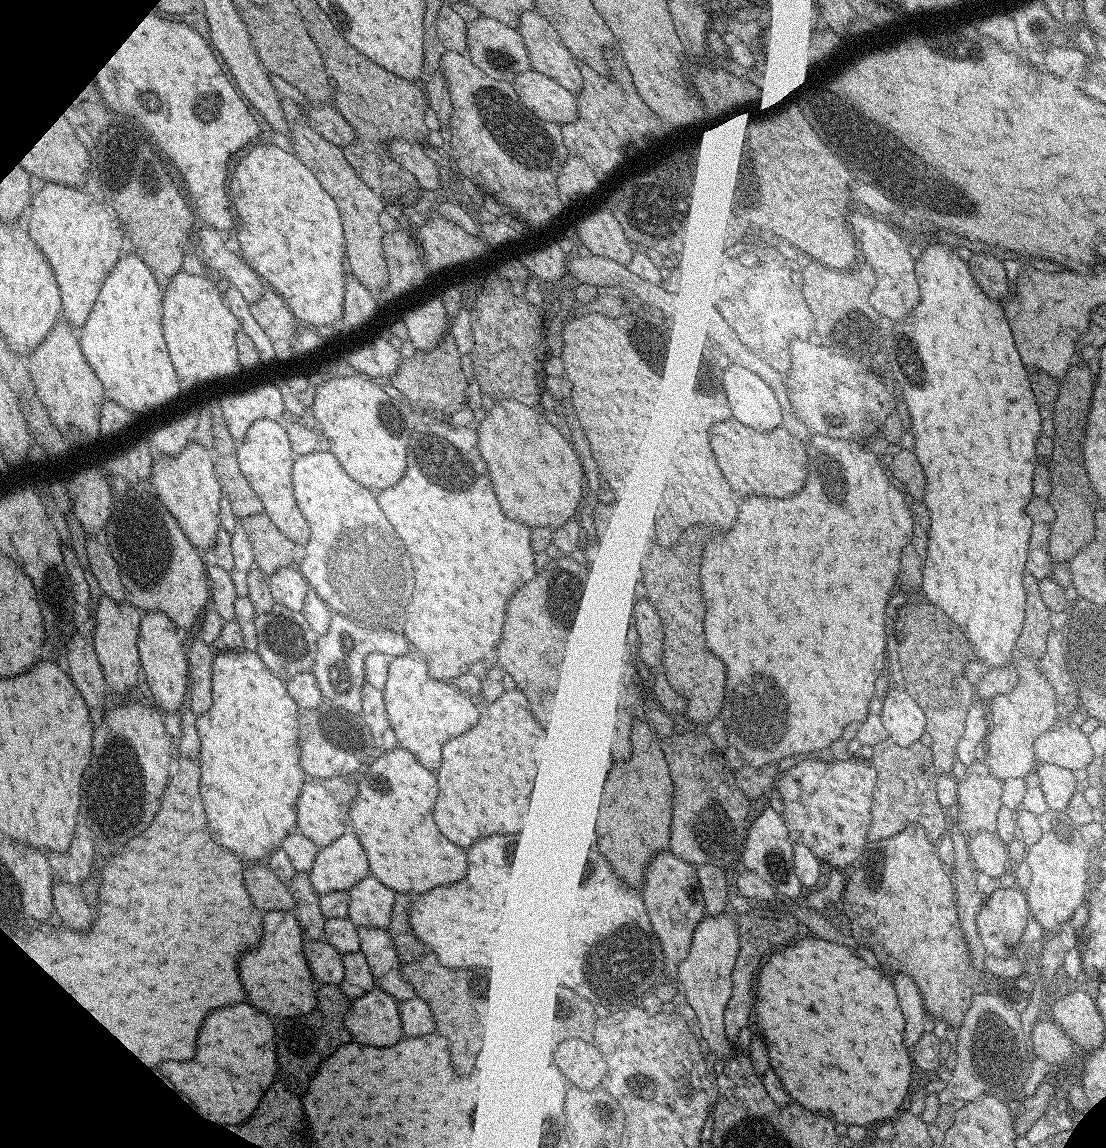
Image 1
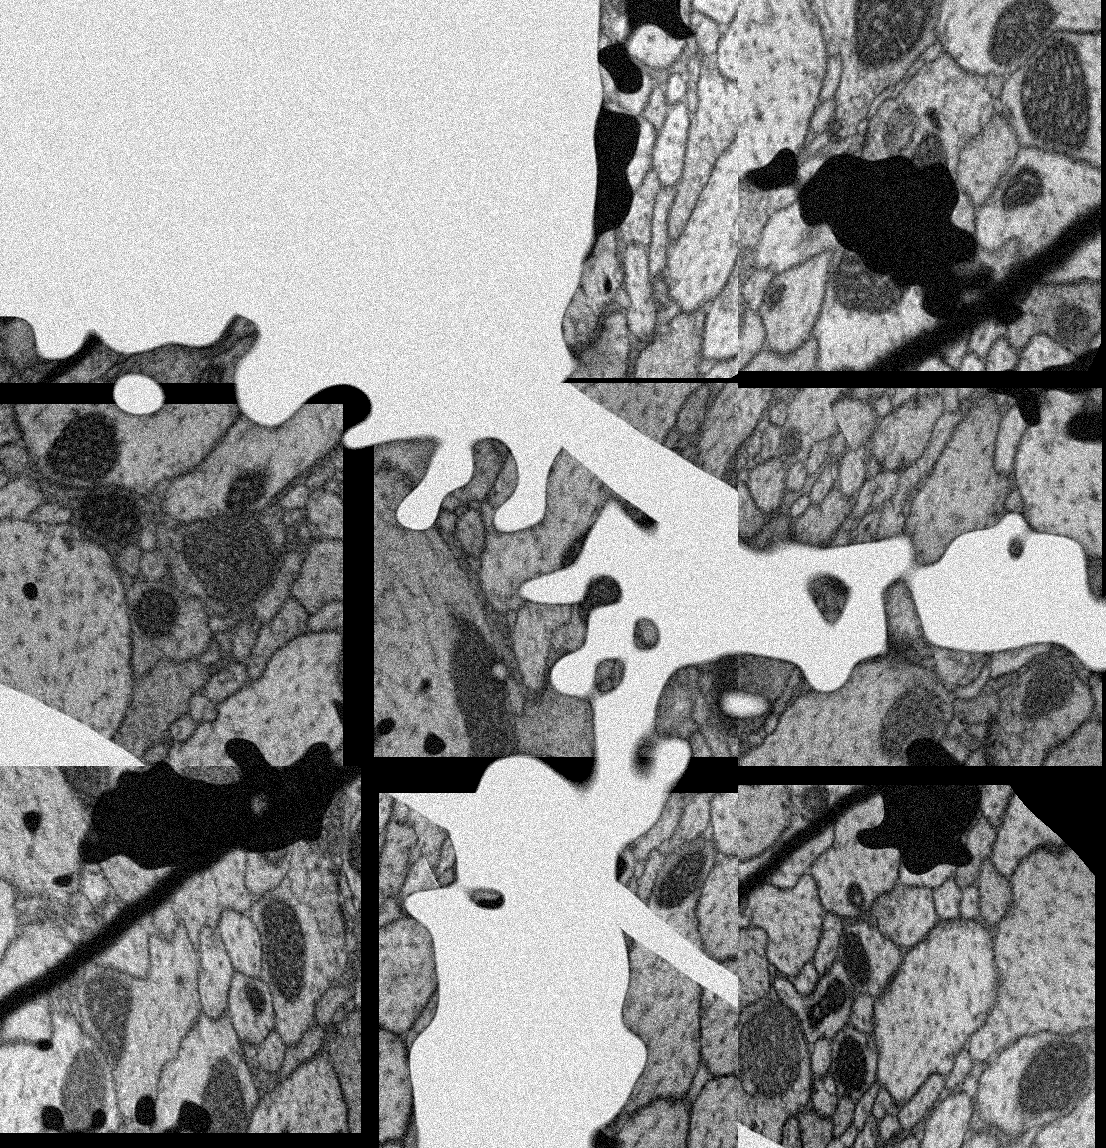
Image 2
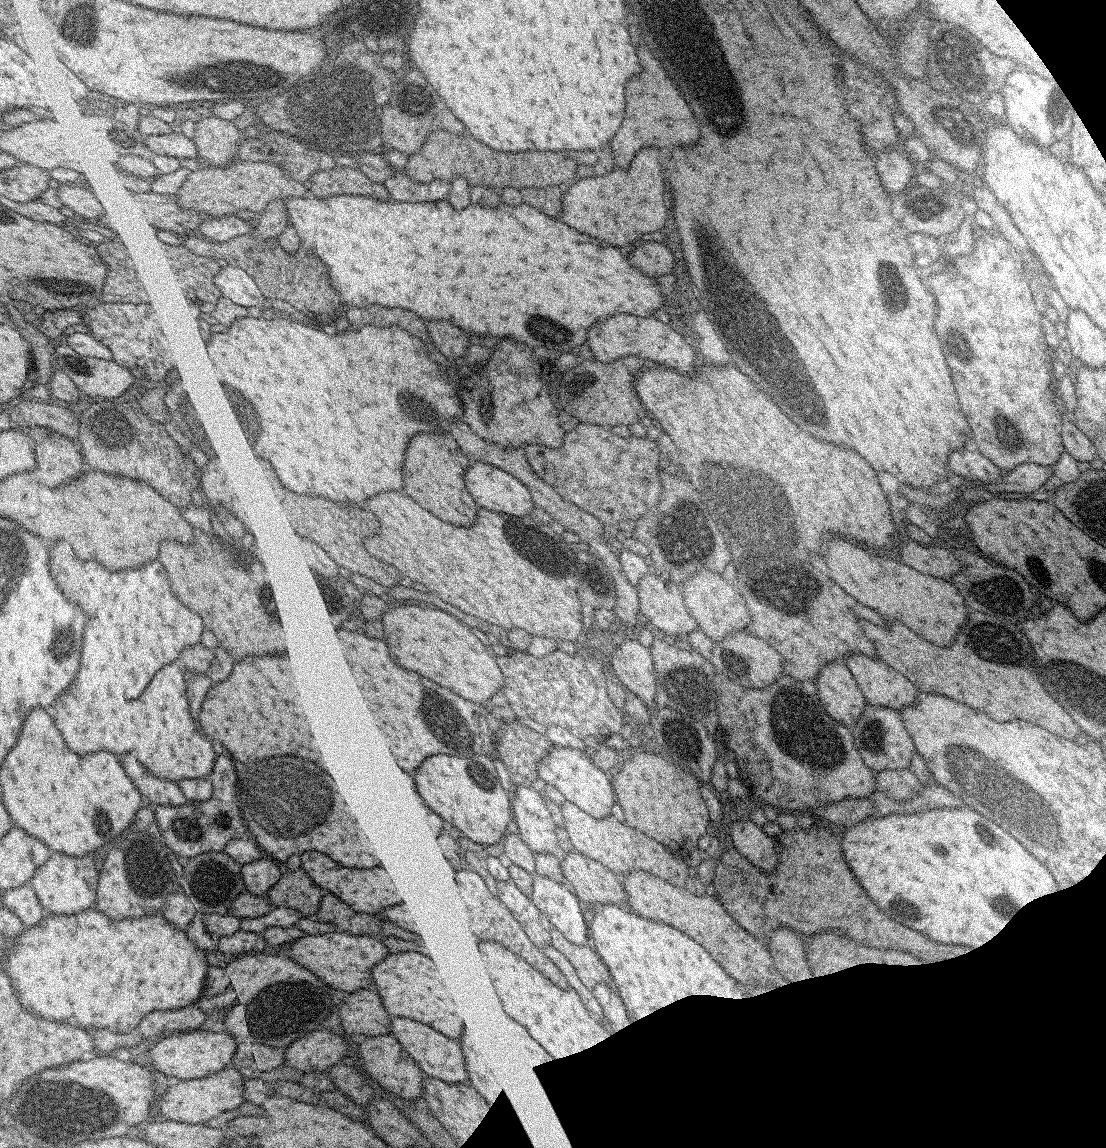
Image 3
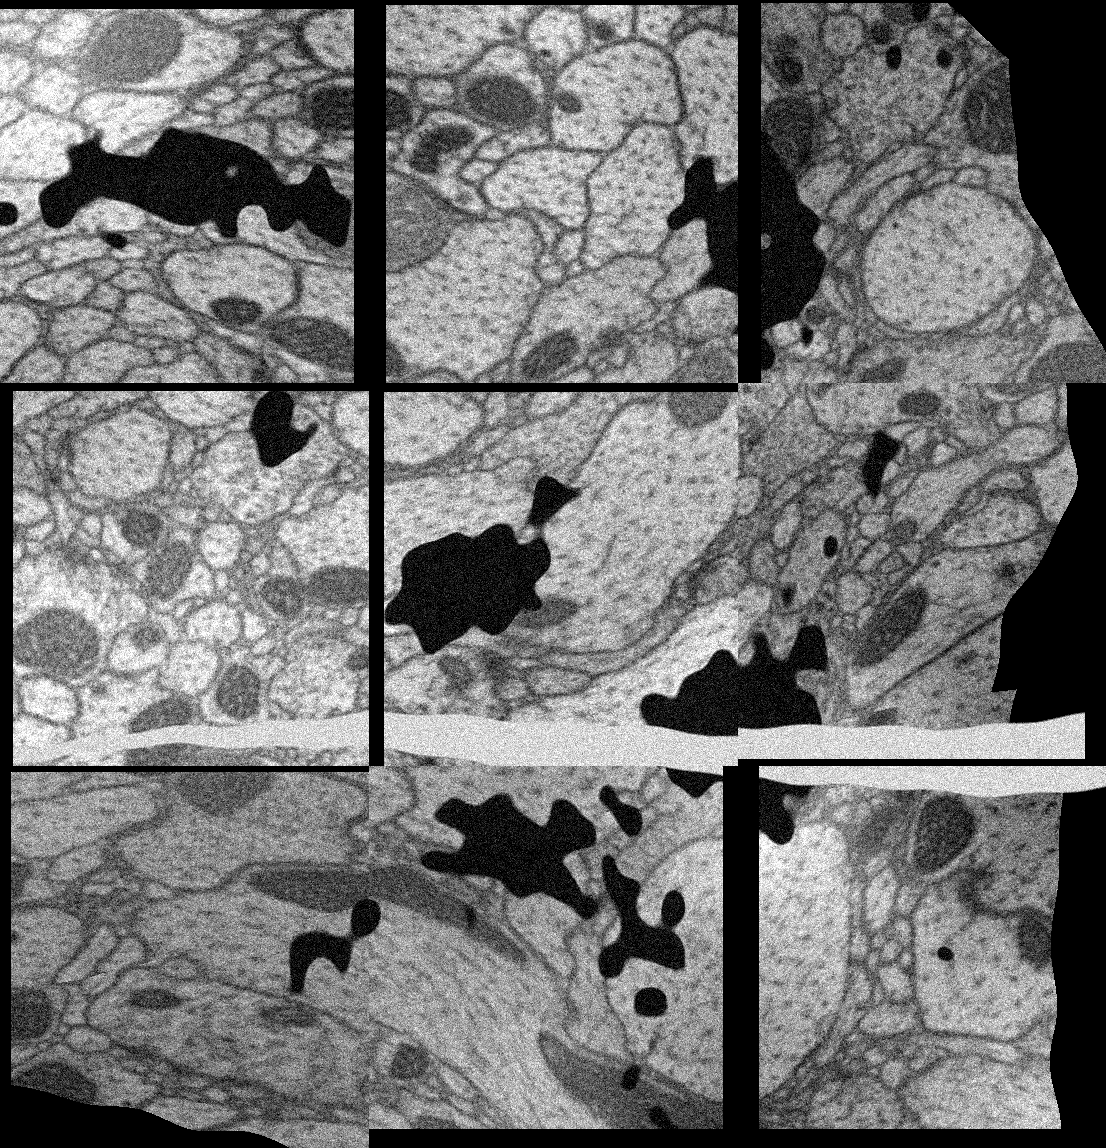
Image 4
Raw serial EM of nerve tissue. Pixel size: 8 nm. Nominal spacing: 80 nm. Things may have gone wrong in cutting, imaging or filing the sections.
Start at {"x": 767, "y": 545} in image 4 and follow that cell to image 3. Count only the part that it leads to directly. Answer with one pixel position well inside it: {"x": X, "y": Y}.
{"x": 272, "y": 223}

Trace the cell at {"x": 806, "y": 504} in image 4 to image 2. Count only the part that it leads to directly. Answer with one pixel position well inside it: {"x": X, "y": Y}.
{"x": 816, "y": 527}

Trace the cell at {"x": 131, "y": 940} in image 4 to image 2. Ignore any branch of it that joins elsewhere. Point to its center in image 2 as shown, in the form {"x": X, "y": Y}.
{"x": 0, "y": 917}

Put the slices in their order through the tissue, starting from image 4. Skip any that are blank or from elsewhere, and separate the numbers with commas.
4, 3, 1, 2

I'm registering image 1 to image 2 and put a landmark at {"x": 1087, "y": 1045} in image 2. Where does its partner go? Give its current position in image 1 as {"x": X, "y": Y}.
{"x": 113, "y": 848}

